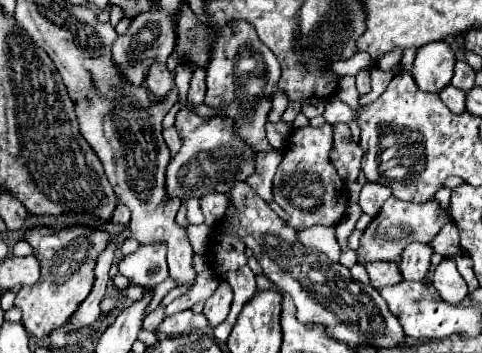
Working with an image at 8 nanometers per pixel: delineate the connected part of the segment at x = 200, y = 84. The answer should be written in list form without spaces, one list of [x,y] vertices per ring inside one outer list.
[[[196,67],[194,69],[194,77],[190,81],[190,89],[188,89],[188,101],[200,105],[204,103],[204,93],[206,93],[206,69],[204,67]]]

